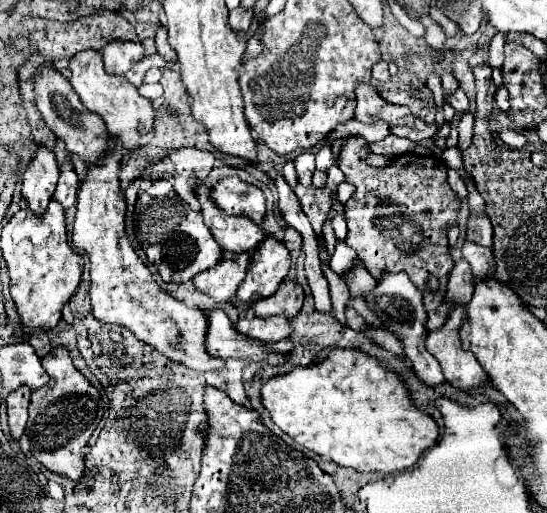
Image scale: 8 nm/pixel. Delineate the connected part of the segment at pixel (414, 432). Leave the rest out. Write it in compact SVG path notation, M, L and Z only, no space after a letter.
M333 349L329 357L319 365L305 369L295 367L287 375L269 379L261 387L261 401L273 423L295 443L325 457L325 461L333 461L341 467L363 473L391 475L407 469L415 465L421 453L425 453L425 449L433 447L437 441L437 423L409 401L405 383L379 359L355 349Z

